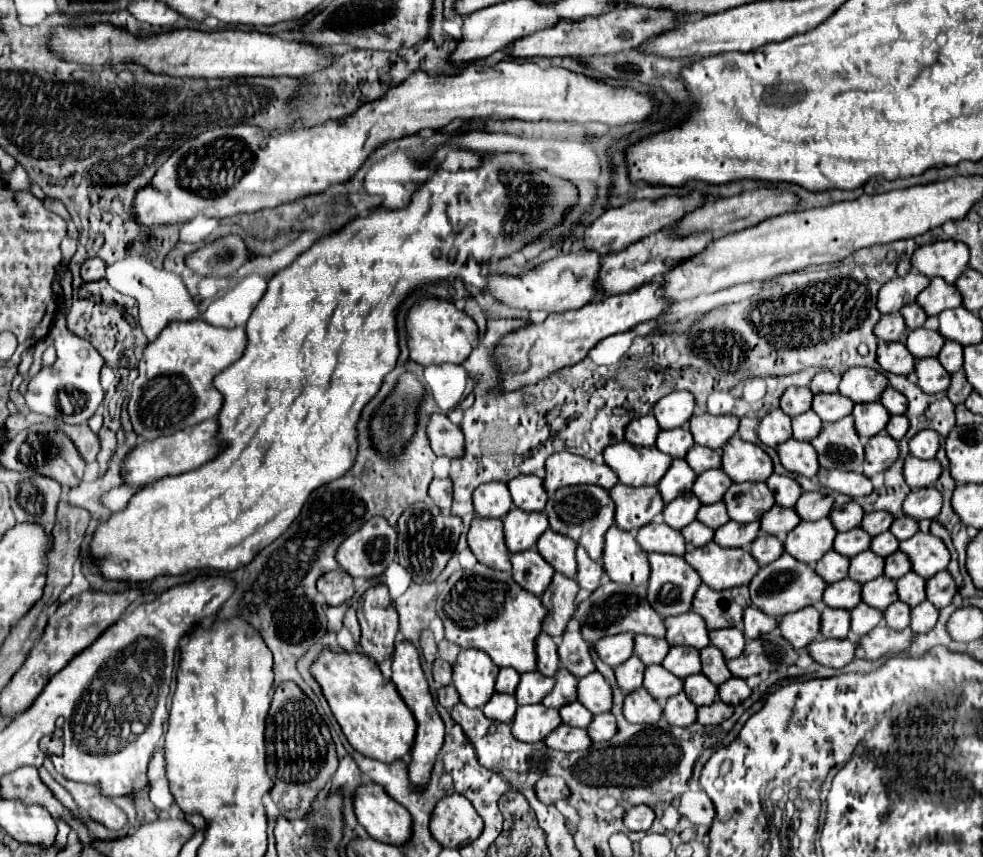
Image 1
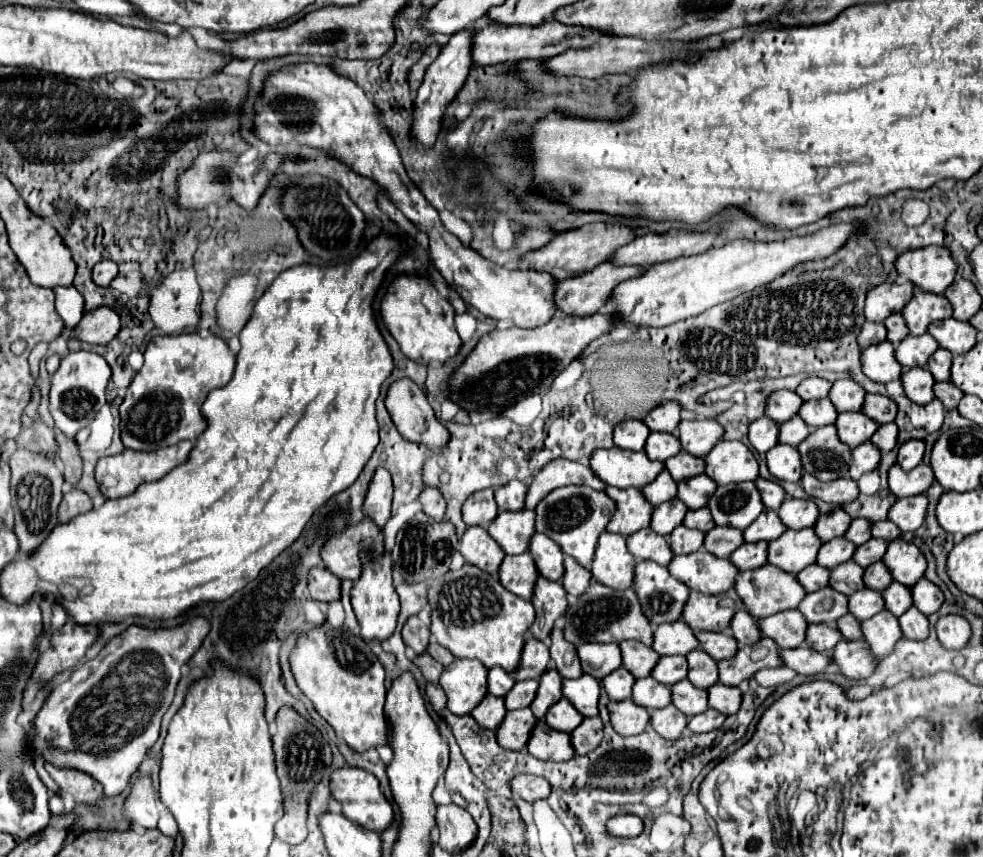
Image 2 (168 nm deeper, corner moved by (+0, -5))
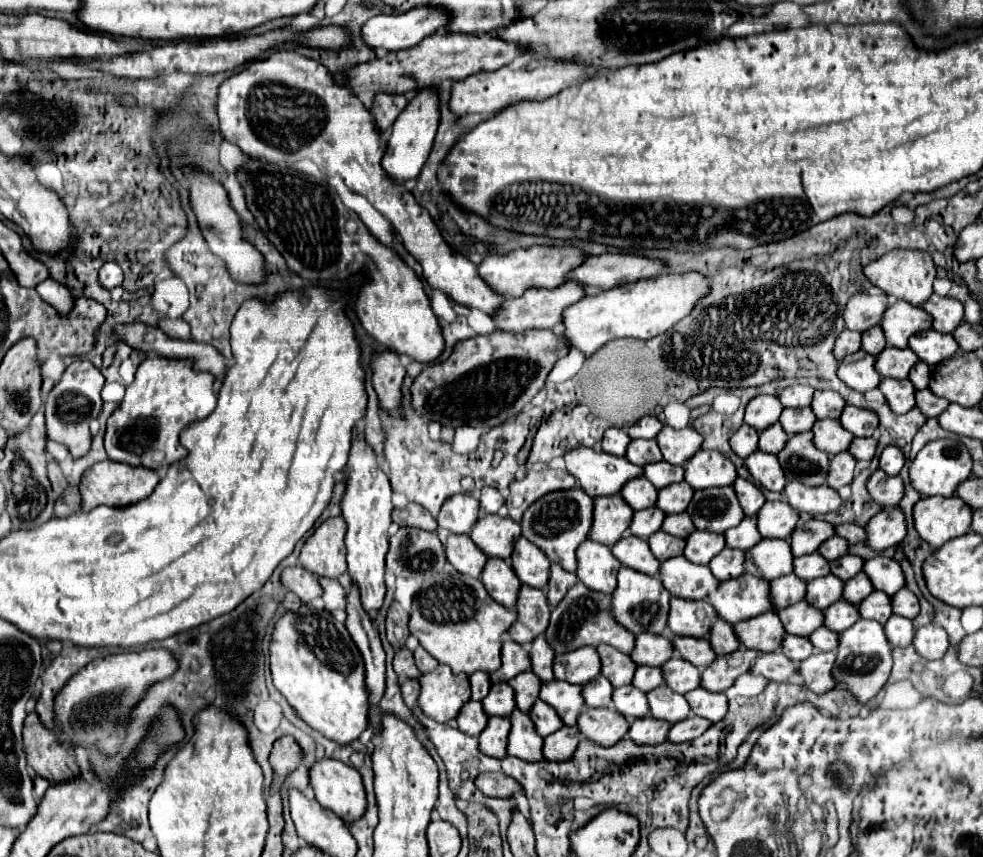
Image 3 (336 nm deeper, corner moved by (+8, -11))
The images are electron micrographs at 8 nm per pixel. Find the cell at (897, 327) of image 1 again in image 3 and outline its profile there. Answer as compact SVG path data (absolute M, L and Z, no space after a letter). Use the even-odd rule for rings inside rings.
M844 329L844 331L840 333L840 337L836 337L836 345L834 345L834 357L844 359L846 355L860 351L860 337L862 337L860 333L850 331L850 329Z

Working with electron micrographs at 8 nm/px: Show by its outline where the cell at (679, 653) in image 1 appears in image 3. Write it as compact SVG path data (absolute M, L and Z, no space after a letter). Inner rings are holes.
M636 667L636 673L634 673L634 679L632 679L632 685L644 693L660 687L664 683L662 679L662 671L656 667Z

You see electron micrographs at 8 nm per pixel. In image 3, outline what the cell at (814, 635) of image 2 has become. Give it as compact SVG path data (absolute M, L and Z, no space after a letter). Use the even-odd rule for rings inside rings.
M784 635L780 649L792 663L800 663L806 657L810 657L810 653L812 653L810 641L806 637L796 637L796 635Z

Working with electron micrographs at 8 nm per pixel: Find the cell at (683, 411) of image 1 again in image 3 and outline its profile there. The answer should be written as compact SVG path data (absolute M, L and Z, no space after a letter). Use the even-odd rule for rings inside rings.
M642 417L638 423L628 427L628 435L632 439L654 439L662 429L662 423L658 417Z

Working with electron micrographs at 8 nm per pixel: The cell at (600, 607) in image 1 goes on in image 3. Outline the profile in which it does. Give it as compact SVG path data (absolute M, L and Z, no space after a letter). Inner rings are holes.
M580 581L550 611L550 623L548 623L544 637L556 655L580 649L584 645L596 647L600 643L612 645L614 649L628 655L634 649L634 639L636 639L634 633L628 633L628 629L622 629L620 625L614 623L614 619L610 615L610 595L600 593L600 591L592 591Z

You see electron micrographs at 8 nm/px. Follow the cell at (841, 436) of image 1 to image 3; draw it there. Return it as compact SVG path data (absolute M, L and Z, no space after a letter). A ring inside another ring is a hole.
M812 431L792 435L776 457L788 481L800 481L808 487L818 487L826 483L830 459L826 453L814 447Z

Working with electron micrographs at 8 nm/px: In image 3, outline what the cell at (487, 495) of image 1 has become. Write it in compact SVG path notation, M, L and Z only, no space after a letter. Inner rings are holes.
M468 493L450 497L448 501L444 501L438 513L438 525L448 529L450 533L470 533L476 521L478 521L478 501Z

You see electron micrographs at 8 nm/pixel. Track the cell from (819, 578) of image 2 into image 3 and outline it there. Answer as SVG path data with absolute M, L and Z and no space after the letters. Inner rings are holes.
M794 573L786 577L778 577L776 581L770 581L770 601L774 611L780 611L788 605L802 601L804 593L806 593L806 583L800 581Z

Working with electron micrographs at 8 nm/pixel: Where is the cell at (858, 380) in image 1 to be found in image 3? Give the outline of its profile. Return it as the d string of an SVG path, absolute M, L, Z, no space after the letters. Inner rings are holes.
M816 391L810 409L814 411L814 415L818 419L826 419L826 417L838 419L842 409L844 409L844 405L846 403L838 393L834 393L834 391Z

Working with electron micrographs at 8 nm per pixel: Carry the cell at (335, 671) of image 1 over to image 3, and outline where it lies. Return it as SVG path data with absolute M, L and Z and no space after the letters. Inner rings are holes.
M302 603L298 611L286 611L276 623L270 639L270 671L274 687L286 697L286 701L300 713L300 717L324 737L350 743L360 737L368 727L368 693L364 683L364 661L350 639L346 627L334 619L326 609L314 609L308 603Z

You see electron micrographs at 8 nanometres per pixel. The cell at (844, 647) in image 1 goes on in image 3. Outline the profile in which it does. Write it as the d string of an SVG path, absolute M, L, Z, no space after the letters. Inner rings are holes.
M776 651L776 653L768 653L768 655L756 657L756 661L752 663L750 673L762 675L768 681L786 683L788 677L792 677L796 673L796 665L792 661L788 661L780 651Z

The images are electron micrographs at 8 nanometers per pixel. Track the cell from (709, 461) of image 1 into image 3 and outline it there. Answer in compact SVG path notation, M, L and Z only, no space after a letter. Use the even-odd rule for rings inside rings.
M666 461L648 463L642 469L644 469L644 477L648 481L652 481L652 485L656 489L662 489L662 487L668 487L672 483L684 481L684 469L682 467L676 467L676 465L670 465Z

